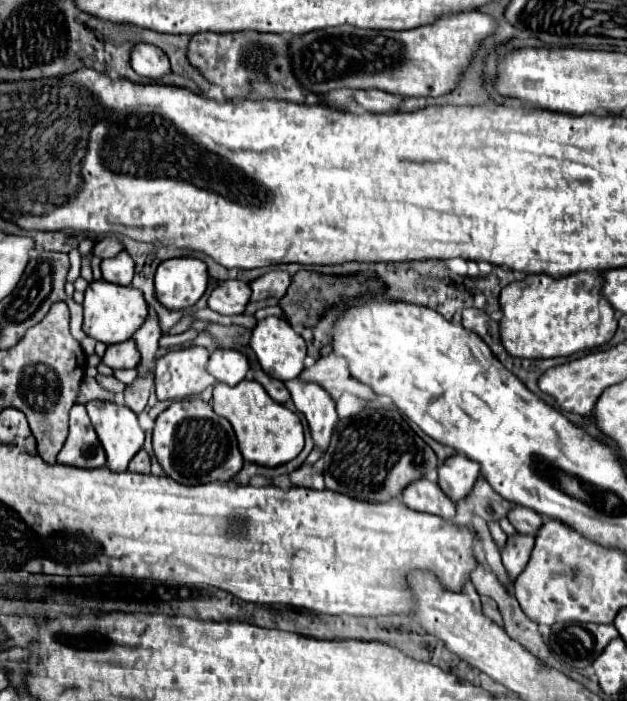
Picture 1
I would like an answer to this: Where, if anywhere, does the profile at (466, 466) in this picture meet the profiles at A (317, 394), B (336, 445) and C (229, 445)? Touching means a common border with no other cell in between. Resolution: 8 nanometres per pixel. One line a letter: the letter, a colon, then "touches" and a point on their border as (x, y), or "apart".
A: apart
B: touches (437, 471)
C: apart

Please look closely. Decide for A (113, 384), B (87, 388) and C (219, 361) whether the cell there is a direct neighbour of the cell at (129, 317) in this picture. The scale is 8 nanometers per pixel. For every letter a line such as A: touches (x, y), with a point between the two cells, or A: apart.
A: apart
B: apart
C: apart

